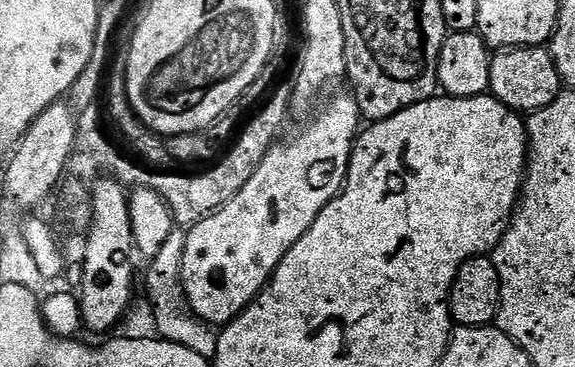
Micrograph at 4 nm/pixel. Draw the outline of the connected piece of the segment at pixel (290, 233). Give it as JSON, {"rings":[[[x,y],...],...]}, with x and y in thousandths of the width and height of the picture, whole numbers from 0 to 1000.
{"rings":[[[616,256],[586,259],[569,300],[558,302],[515,376],[471,401],[447,469],[440,469],[433,501],[426,501],[405,545],[330,619],[320,681],[317,771],[329,842],[343,866],[369,894],[386,894],[456,796],[503,676],[537,632],[544,599],[551,599],[555,580],[597,520],[610,409],[628,354],[624,332],[628,313]]]}

